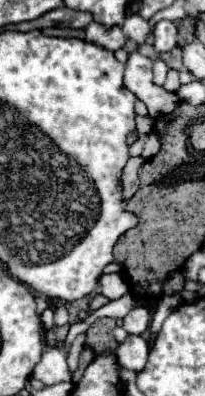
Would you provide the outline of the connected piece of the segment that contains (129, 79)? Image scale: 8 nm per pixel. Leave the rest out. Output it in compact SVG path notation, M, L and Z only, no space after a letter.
M133 52L125 64L125 86L149 108L151 118L159 118L177 108L179 98L153 82L151 60L141 52Z

